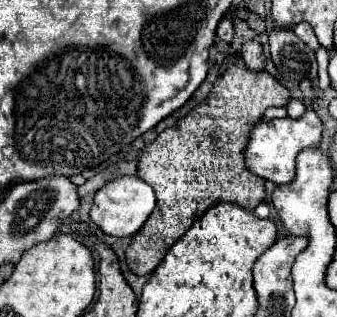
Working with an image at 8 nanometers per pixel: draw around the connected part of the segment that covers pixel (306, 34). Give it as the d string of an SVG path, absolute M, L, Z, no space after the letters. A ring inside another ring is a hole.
M301 22L301 24L297 24L295 28L293 28L293 32L295 32L295 36L297 38L301 38L313 52L317 52L319 48L321 48L321 44L319 44L319 40L315 38L315 34L313 34L313 28L311 28L311 24L309 22Z

